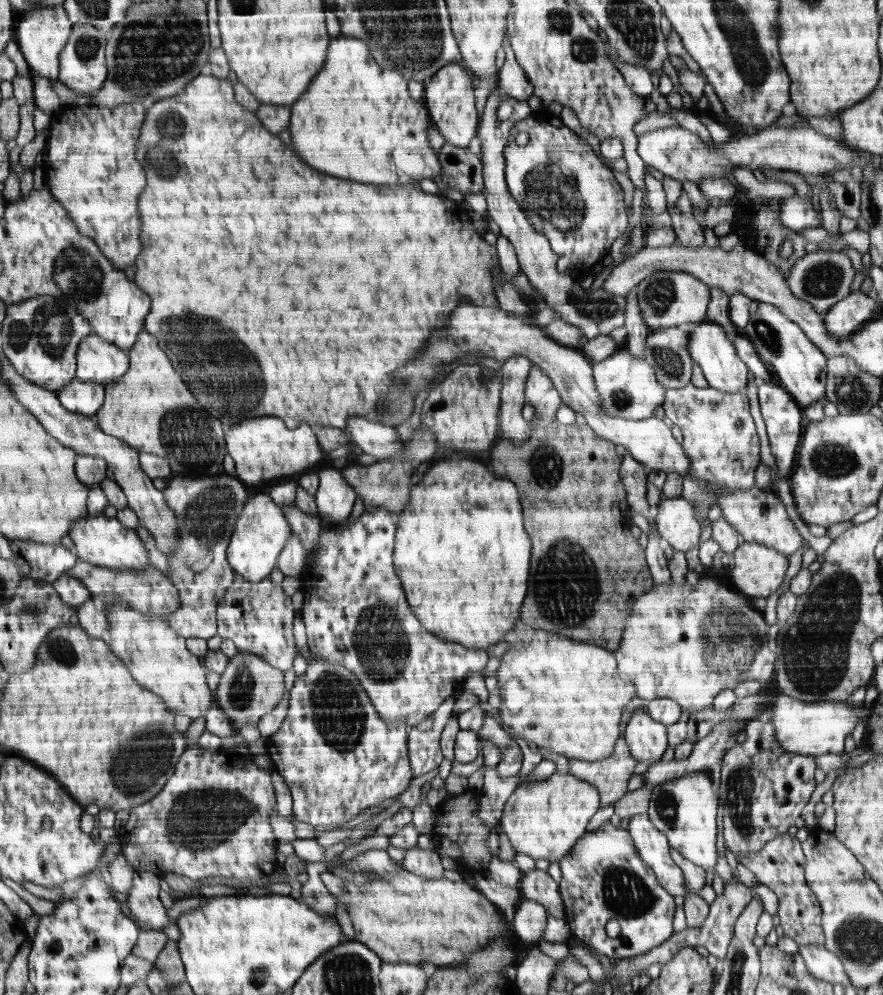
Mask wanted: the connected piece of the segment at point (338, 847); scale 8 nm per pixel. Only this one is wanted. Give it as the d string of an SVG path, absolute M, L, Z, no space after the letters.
M338 842L338 844L333 844L325 849L322 860L307 863L306 872L309 879L302 884L300 900L304 901L311 909L315 909L316 912L322 913L322 915L326 913L326 915L337 916L337 905L334 902L334 897L322 882L321 874L327 871L327 864L338 857L338 854L342 854L344 850L346 850L344 843Z

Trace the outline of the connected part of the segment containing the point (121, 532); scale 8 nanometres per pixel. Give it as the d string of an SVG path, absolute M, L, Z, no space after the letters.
M86 516L72 526L68 535L75 544L79 562L83 564L101 567L106 571L110 568L116 571L146 571L150 564L148 550L140 536L134 529L120 523L116 517Z

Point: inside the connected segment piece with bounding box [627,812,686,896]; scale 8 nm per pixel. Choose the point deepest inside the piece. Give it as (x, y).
(653, 846)

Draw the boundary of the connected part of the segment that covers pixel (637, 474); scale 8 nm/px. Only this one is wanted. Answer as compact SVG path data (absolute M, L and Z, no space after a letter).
M626 451L623 459L620 476L623 477L624 484L627 485L627 502L631 505L633 513L640 513L646 518L650 518L648 516L650 505L646 498L647 477L644 467L630 456L630 452Z

